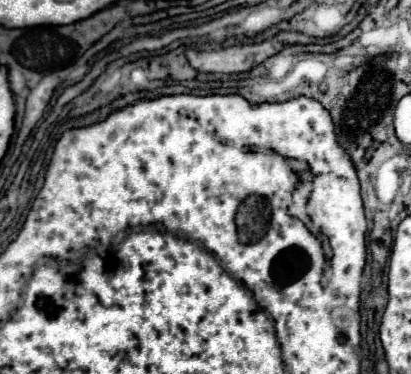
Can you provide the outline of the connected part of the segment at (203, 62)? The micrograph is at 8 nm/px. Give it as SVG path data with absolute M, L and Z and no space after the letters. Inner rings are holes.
M278 32L270 40L262 40L258 44L242 44L242 46L228 46L220 50L186 50L188 62L200 72L244 72L258 64L262 64L268 56L274 56L284 46L294 44L294 32Z

